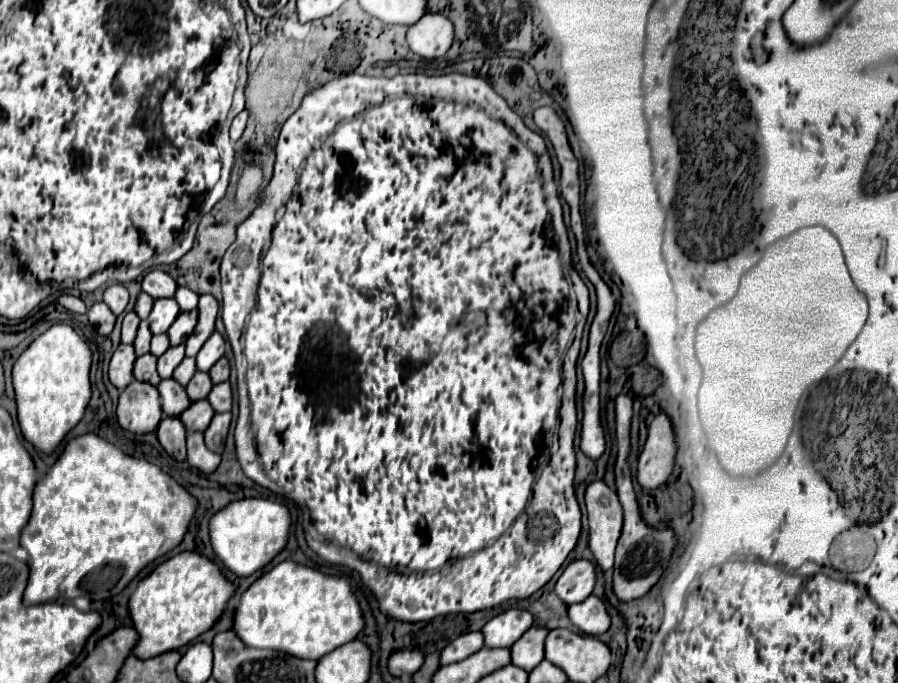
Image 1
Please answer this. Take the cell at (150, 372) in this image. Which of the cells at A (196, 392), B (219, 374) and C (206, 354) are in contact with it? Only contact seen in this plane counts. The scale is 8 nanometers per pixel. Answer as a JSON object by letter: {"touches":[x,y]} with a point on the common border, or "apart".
{"A":"apart","B":"apart","C":"apart"}

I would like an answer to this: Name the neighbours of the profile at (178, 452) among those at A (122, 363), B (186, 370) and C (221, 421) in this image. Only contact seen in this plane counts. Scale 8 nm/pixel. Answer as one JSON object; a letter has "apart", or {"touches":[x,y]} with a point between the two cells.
{"A":"apart","B":"apart","C":"apart"}

